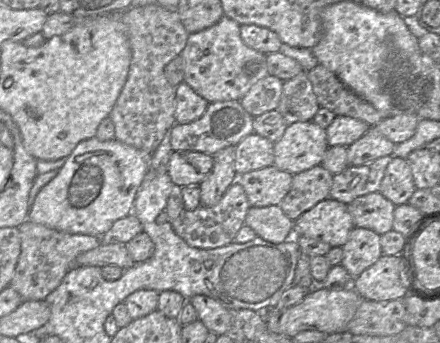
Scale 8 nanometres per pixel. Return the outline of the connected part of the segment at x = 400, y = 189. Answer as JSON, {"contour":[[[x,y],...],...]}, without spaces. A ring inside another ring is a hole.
{"contour":[[[393,156],[380,183],[379,192],[395,205],[407,203],[416,190],[407,158]]]}

